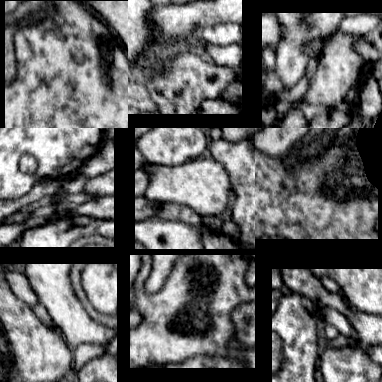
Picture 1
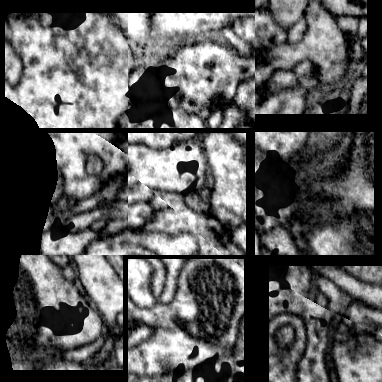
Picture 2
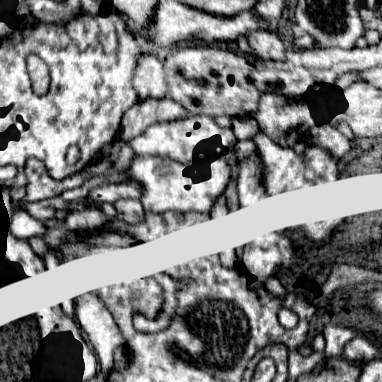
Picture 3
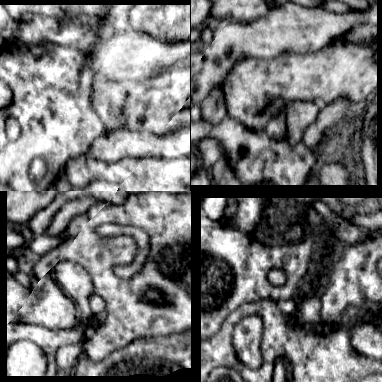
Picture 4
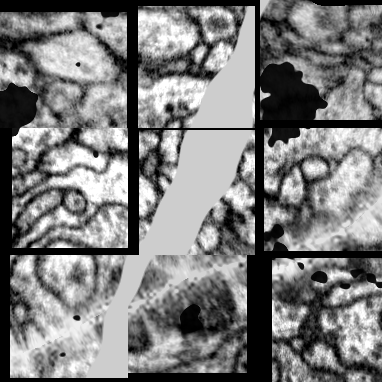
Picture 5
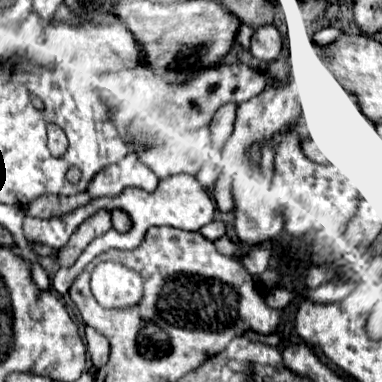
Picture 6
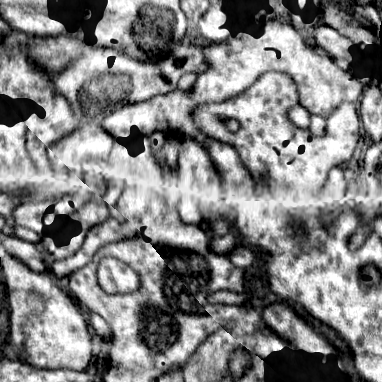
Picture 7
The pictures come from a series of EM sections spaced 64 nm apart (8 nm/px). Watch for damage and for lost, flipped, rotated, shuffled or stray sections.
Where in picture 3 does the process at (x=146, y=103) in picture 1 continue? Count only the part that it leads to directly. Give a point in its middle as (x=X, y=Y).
(x=149, y=79)

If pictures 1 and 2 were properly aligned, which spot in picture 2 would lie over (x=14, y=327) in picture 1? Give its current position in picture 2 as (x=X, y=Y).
(x=46, y=294)

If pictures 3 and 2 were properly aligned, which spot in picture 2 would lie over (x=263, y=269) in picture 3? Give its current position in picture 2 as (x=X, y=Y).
(x=232, y=210)

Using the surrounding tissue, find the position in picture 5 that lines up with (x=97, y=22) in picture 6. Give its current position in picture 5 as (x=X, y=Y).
(x=41, y=25)

